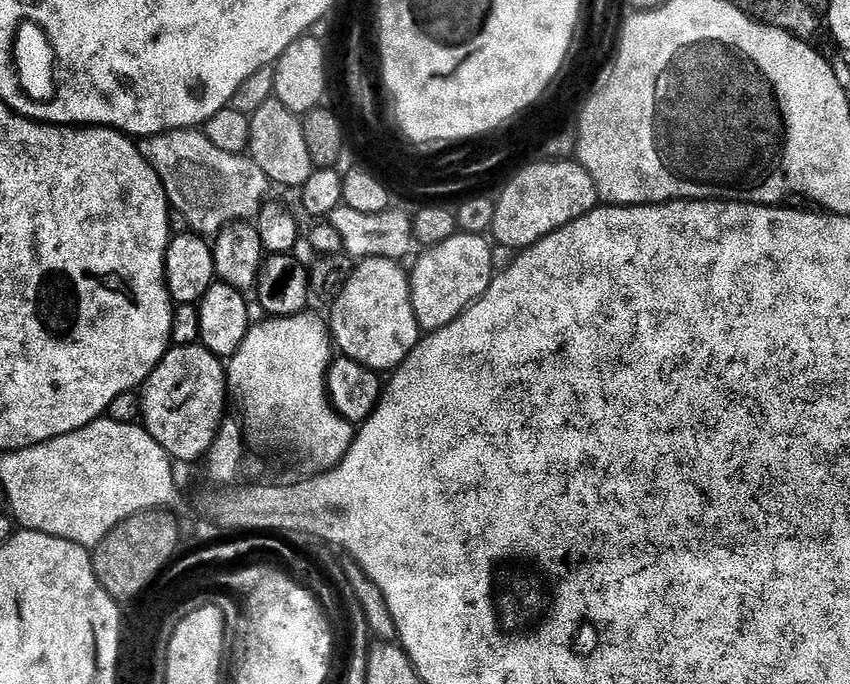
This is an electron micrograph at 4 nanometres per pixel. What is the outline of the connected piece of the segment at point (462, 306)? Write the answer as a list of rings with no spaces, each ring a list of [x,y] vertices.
[[[457,231],[456,235],[446,238],[446,242],[433,248],[423,249],[419,253],[421,256],[415,257],[416,265],[410,268],[410,283],[412,285],[412,305],[421,333],[437,332],[442,330],[442,326],[450,326],[450,322],[454,322],[454,318],[458,318],[479,296],[486,294],[494,275],[491,247],[493,248],[493,245],[487,235]]]

